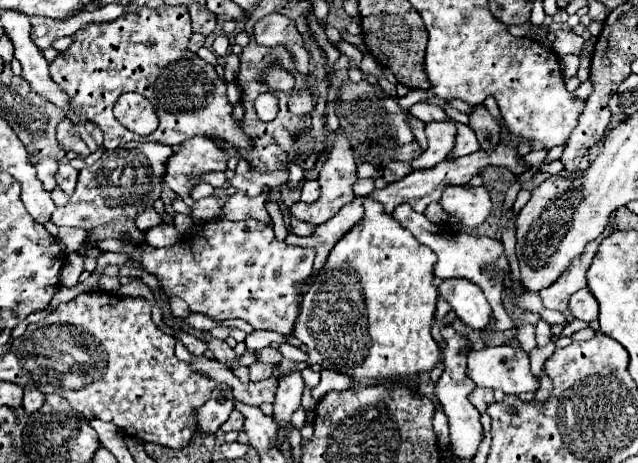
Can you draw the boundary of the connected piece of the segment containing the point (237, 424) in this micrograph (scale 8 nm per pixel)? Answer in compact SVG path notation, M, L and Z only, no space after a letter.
M234 409L234 413L228 417L228 421L222 425L222 431L242 431L242 425L244 425L244 417L240 411Z

